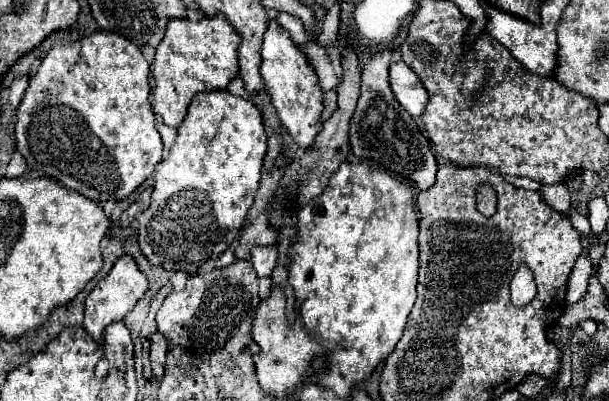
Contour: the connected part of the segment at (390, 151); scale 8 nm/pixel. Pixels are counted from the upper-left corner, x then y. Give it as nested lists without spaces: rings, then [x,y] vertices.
[[[390,51],[378,53],[362,66],[360,99],[350,119],[350,147],[354,157],[380,165],[380,169],[404,181],[410,181],[420,191],[426,191],[428,187],[434,185],[438,163],[430,151],[428,139],[420,133],[414,119],[394,99],[388,83],[388,69],[390,69]]]

